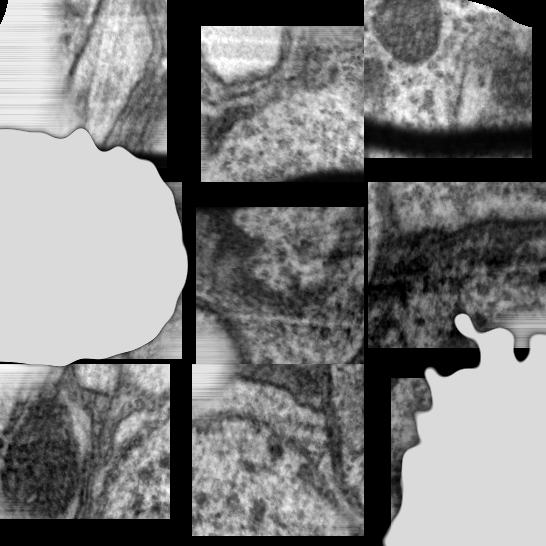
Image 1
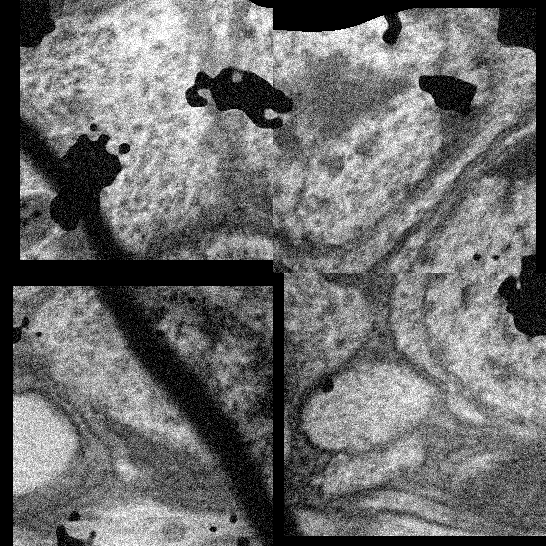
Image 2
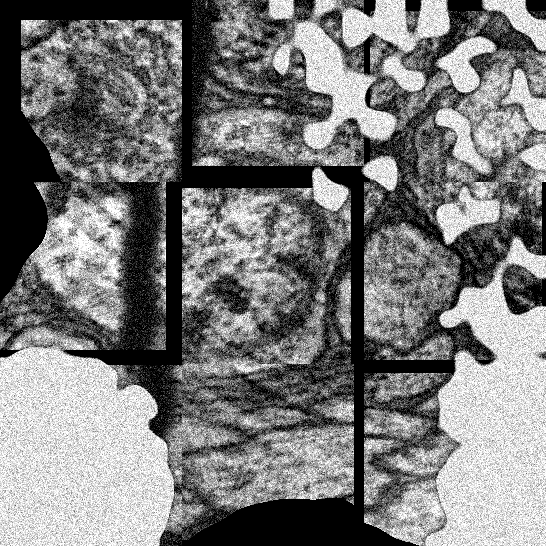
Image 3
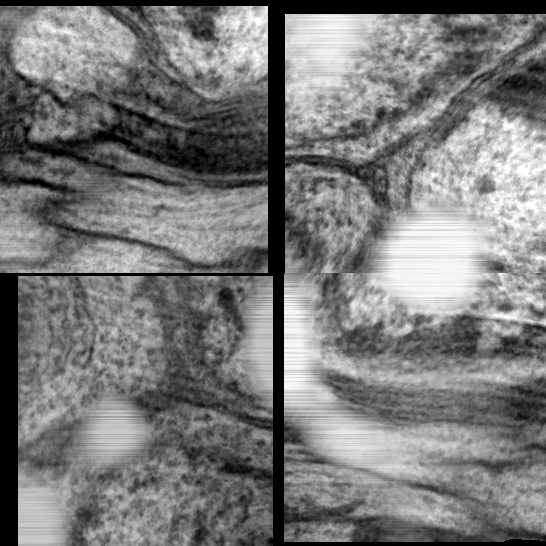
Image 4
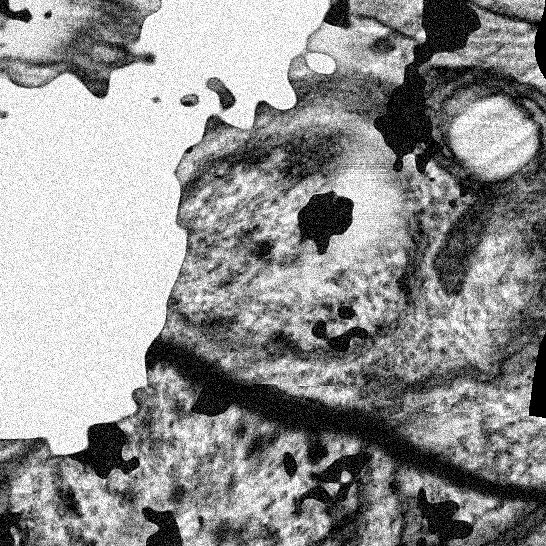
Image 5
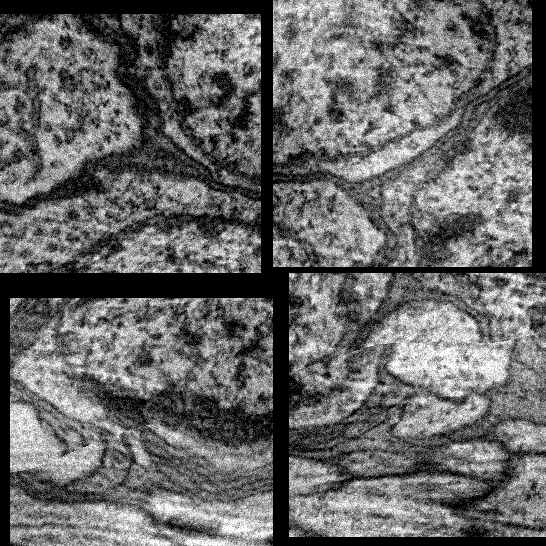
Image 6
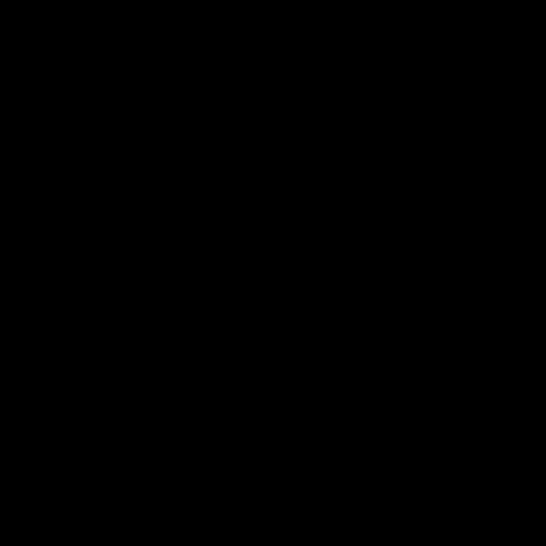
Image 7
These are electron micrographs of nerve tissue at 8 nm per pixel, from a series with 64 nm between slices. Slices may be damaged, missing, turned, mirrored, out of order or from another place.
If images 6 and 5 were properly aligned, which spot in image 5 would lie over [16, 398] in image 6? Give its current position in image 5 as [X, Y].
[470, 170]

